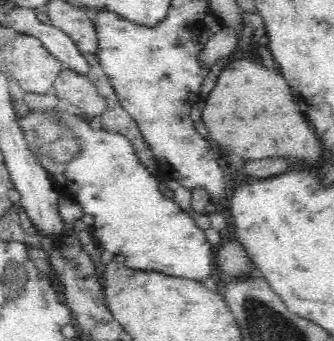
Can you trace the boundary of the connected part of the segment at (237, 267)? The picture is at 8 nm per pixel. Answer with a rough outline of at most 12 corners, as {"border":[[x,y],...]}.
{"border":[[234,239],[218,246],[215,260],[221,284],[226,277],[258,273]]}

